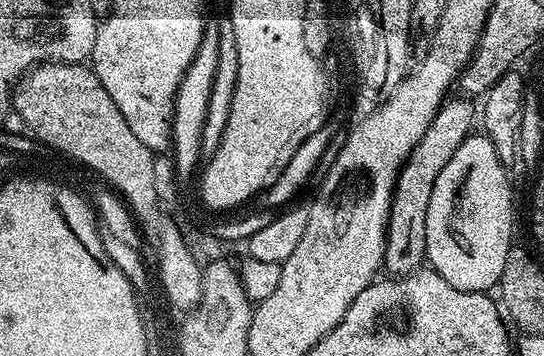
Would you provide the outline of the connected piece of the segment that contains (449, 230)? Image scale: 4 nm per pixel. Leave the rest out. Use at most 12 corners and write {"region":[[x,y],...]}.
{"region":[[469,134],[434,182],[424,254],[487,293],[514,247],[508,172]]}

